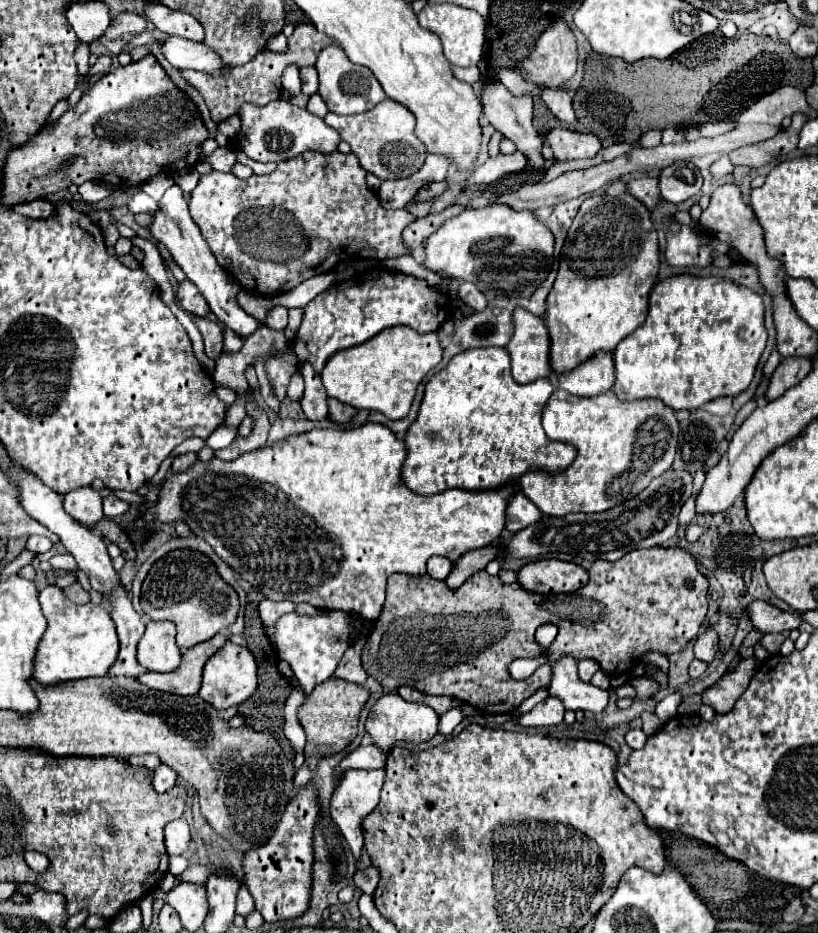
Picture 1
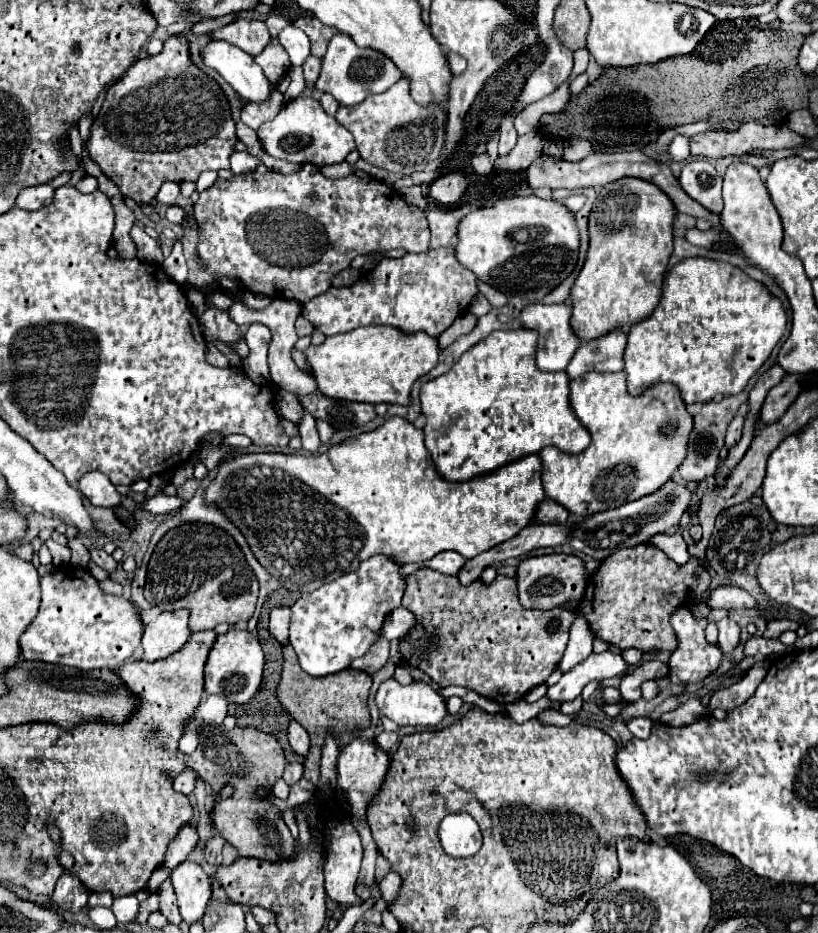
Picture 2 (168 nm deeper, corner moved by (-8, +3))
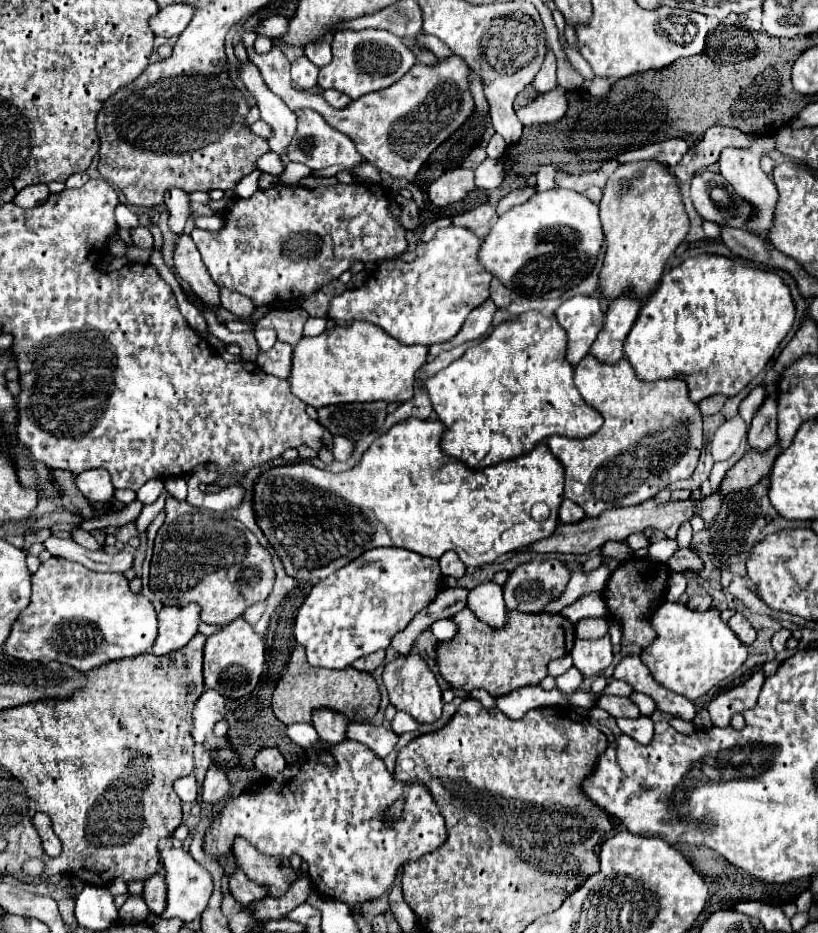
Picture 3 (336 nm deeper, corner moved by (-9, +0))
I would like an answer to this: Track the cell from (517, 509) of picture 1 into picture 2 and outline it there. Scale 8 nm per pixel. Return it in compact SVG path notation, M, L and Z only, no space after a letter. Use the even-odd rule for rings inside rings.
M546 498L538 506L538 512L536 512L536 518L534 520L536 522L542 522L542 524L556 524L556 522L566 522L568 518L570 518L570 512L562 504Z

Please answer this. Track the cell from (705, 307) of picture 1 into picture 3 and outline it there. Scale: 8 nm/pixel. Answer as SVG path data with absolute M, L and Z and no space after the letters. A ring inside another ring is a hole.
M697 255L661 277L659 287L643 303L639 317L625 339L625 357L631 363L637 379L683 379L689 387L689 397L693 403L717 393L733 397L765 369L779 343L789 333L793 321L795 307L789 287L777 273L747 267L719 255Z

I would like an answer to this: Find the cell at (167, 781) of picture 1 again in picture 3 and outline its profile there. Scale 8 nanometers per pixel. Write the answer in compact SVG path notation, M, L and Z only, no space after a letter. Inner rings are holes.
M187 775L175 781L175 791L181 797L181 801L189 801L193 803L197 799L197 783L195 783L195 775Z

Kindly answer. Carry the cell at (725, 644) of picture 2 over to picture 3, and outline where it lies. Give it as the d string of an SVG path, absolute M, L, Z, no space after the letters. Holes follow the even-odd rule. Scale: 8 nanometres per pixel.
M735 613L735 615L729 619L727 625L729 625L731 631L735 631L735 635L743 641L743 645L749 647L749 645L755 641L755 631L753 631L751 623L749 623L741 613Z

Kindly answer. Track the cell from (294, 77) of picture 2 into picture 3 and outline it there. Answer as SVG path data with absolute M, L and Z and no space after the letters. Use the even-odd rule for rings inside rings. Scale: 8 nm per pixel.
M379 29L337 31L331 47L333 61L319 71L319 87L341 91L349 95L349 99L359 99L365 93L391 87L417 63L415 55L403 45L401 37Z

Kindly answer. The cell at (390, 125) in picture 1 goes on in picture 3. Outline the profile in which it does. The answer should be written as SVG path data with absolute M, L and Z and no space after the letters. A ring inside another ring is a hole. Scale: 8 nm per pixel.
M247 29L241 35L241 43L247 49L247 57L253 65L259 67L267 87L275 95L279 95L291 109L309 107L321 113L331 127L341 133L347 133L347 137L355 143L357 151L363 155L365 161L373 163L375 167L379 167L381 173L387 173L393 179L415 177L427 163L429 155L465 123L465 119L473 113L475 107L467 87L469 67L457 55L453 55L451 59L441 59L433 67L415 63L411 71L389 89L367 93L357 101L351 101L347 107L335 109L317 93L293 89L289 75L291 63L281 53L281 49L273 47L269 53L261 55L253 49L255 39L255 29Z

